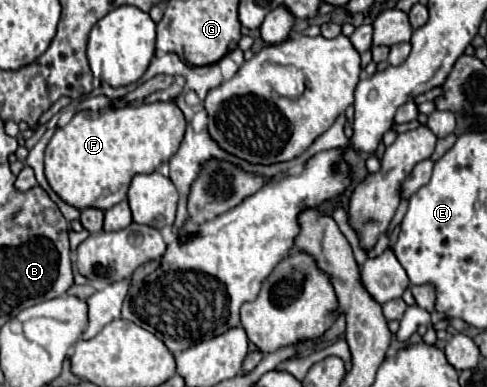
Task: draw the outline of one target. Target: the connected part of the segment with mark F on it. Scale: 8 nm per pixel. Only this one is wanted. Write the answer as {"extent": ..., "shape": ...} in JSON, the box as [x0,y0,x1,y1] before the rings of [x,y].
{"extent":[45,102,185,210],"shape":[[[155,102],[155,104],[139,104],[137,108],[117,108],[117,110],[97,110],[97,112],[77,112],[73,120],[57,128],[51,142],[45,150],[45,176],[53,192],[69,206],[77,210],[99,208],[107,210],[121,200],[127,198],[129,182],[135,174],[151,174],[163,162],[177,152],[181,144],[181,136],[185,134],[185,116],[177,108],[175,102]]]}

